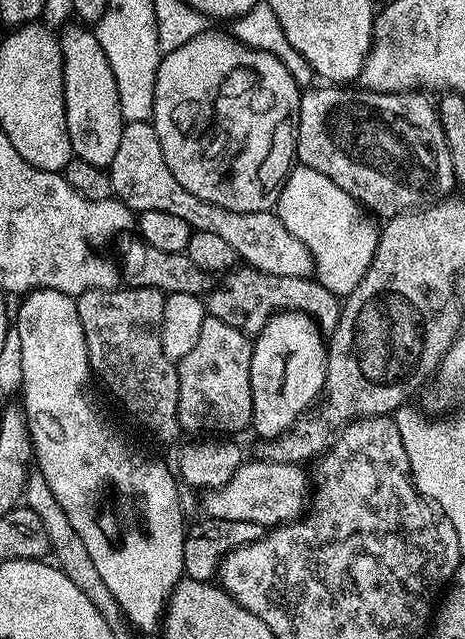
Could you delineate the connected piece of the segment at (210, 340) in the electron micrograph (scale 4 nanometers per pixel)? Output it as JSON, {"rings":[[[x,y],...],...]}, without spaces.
{"rings":[[[207,318],[204,325],[200,325],[200,338],[196,341],[196,346],[188,352],[188,357],[177,360],[178,380],[180,381],[180,401],[178,402],[178,425],[183,432],[186,431],[202,431],[198,433],[213,433],[218,437],[234,437],[237,431],[242,431],[251,426],[254,422],[254,414],[252,413],[252,353],[254,345],[251,336],[245,335],[238,329],[232,329],[232,325],[228,325],[228,321],[223,319]]]}

